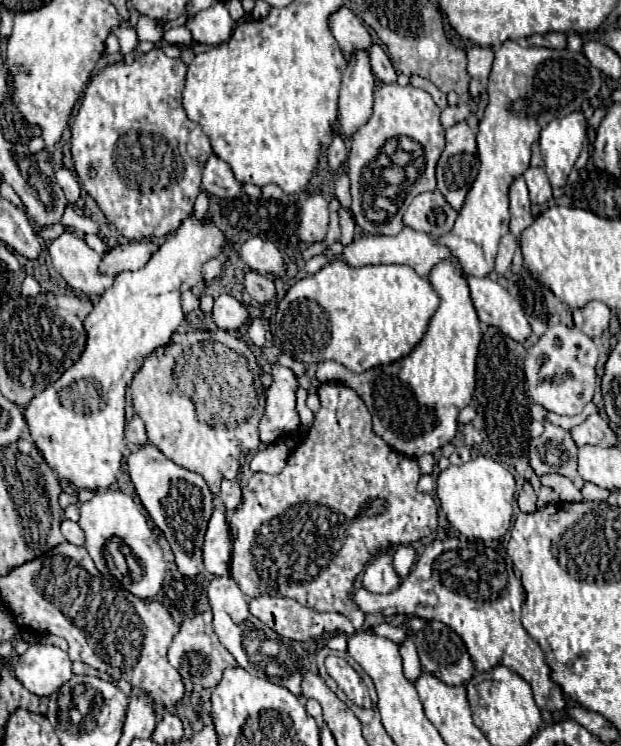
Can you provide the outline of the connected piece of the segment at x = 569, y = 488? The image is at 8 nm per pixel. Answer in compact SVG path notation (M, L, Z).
M547 474L541 478L543 486L553 488L563 502L581 502L581 492L573 486L573 482L561 474Z

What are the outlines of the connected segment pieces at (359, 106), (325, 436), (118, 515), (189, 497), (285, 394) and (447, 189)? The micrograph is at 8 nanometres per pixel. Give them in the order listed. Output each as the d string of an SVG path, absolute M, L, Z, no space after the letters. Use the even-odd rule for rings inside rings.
M357 50L347 60L339 94L339 122L343 136L351 136L371 116L371 94L375 78L369 66L369 54Z
M323 382L317 390L319 400L321 400L321 408L319 412L315 412L313 424L309 426L309 432L305 434L305 438L291 450L287 466L283 468L283 472L271 476L271 474L263 474L257 472L251 476L247 490L243 494L243 502L237 506L229 526L231 526L231 540L233 540L233 556L231 556L231 578L237 582L237 586L249 596L259 596L259 594L283 594L289 598L295 598L299 602L303 602L305 606L311 606L319 612L339 612L343 616L347 616L353 626L357 630L363 628L365 622L365 614L355 606L353 602L353 582L355 578L361 574L361 570L365 568L365 564L371 558L371 550L379 550L383 546L401 546L401 544L409 544L415 542L423 536L429 536L435 528L437 528L437 504L429 494L419 494L417 492L417 482L419 482L419 466L415 458L403 458L403 454L395 454L395 450L391 450L371 428L371 414L363 402L363 398L359 396L357 390L353 390L351 386L343 384L343 382Z
M107 490L107 492L97 492L89 502L81 504L81 520L79 526L85 532L85 548L89 556L93 558L97 570L109 578L109 574L137 598L151 600L157 596L157 592L163 586L163 578L167 572L167 564L163 560L161 546L157 544L151 528L147 526L145 516L141 514L139 506L135 504L133 498L125 496L119 490ZM111 542L119 544L119 550L123 554L125 566L117 566L115 552L111 548Z
M147 444L139 448L137 452L129 454L127 458L129 476L133 480L133 486L137 490L137 496L141 498L145 510L153 518L153 522L161 528L167 542L171 544L171 550L175 554L177 570L183 576L197 576L203 570L203 536L207 530L209 516L213 512L213 494L209 492L205 480L189 472L169 458L165 458L153 444Z
M273 362L271 376L273 384L265 394L265 414L259 422L259 436L263 444L275 442L285 434L295 432L299 426L299 416L295 412L295 374L279 362Z
M457 122L455 126L447 128L447 146L437 162L437 190L451 204L453 210L459 212L463 208L477 172L479 156L475 132L465 122Z

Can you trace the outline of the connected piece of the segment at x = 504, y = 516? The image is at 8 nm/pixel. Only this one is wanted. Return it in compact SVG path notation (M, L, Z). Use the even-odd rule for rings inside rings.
M477 456L461 466L449 466L437 476L437 498L441 510L449 524L467 538L499 540L511 526L513 494L515 480L511 472L487 456Z

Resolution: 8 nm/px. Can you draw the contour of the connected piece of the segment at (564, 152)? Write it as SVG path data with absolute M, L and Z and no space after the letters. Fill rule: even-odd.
M581 112L557 118L541 130L541 154L545 160L545 172L553 188L565 186L585 138L587 122Z

